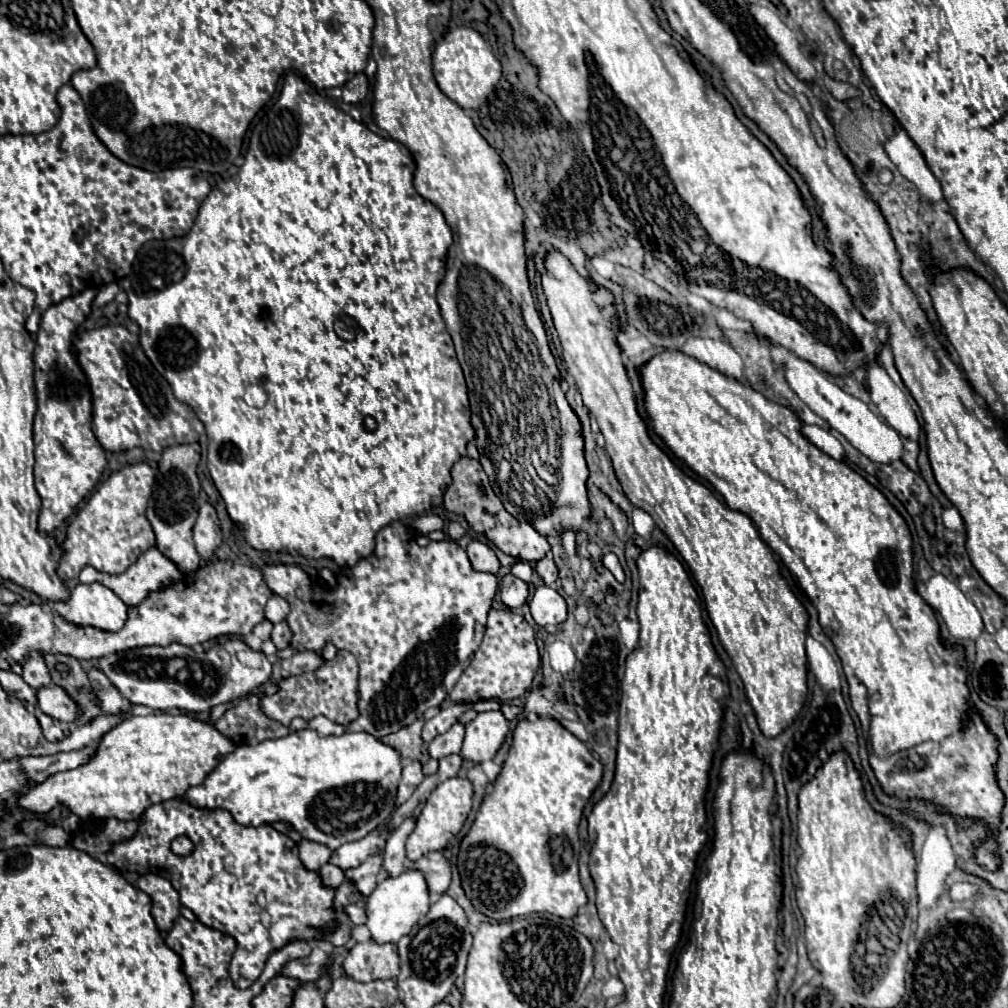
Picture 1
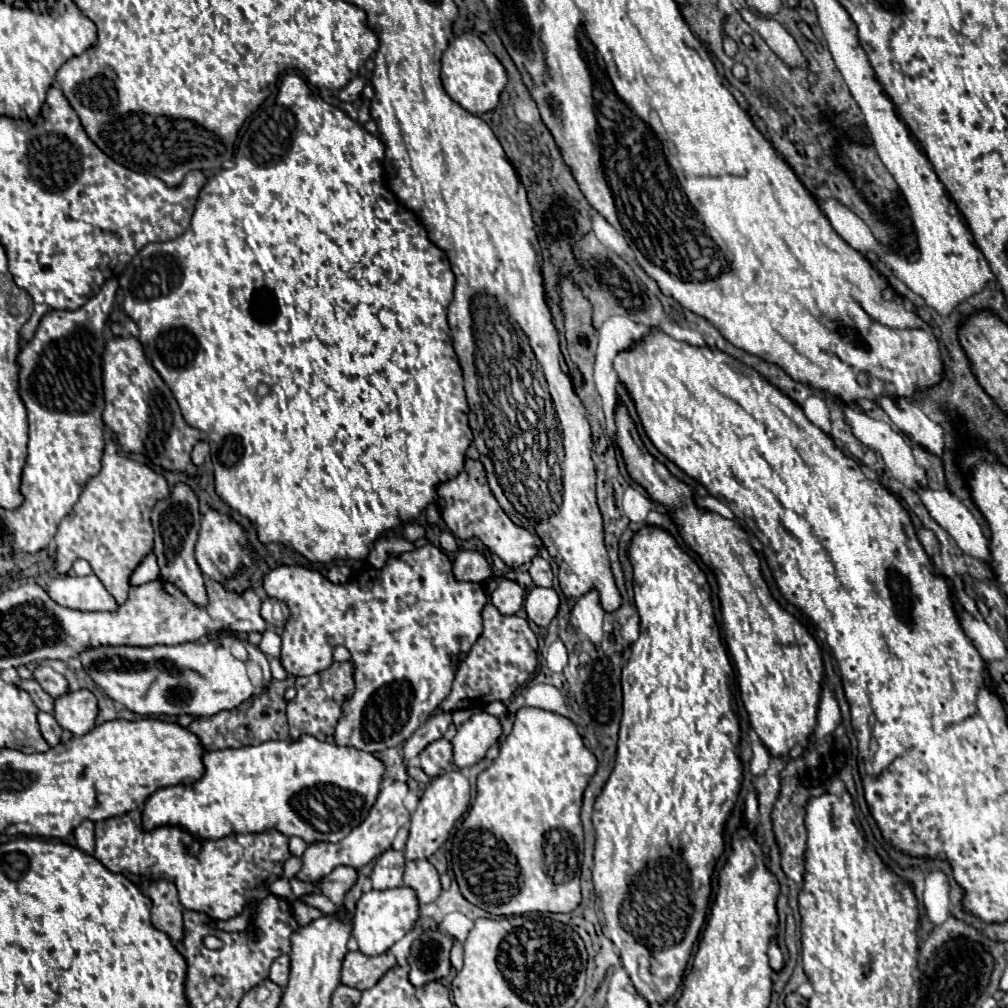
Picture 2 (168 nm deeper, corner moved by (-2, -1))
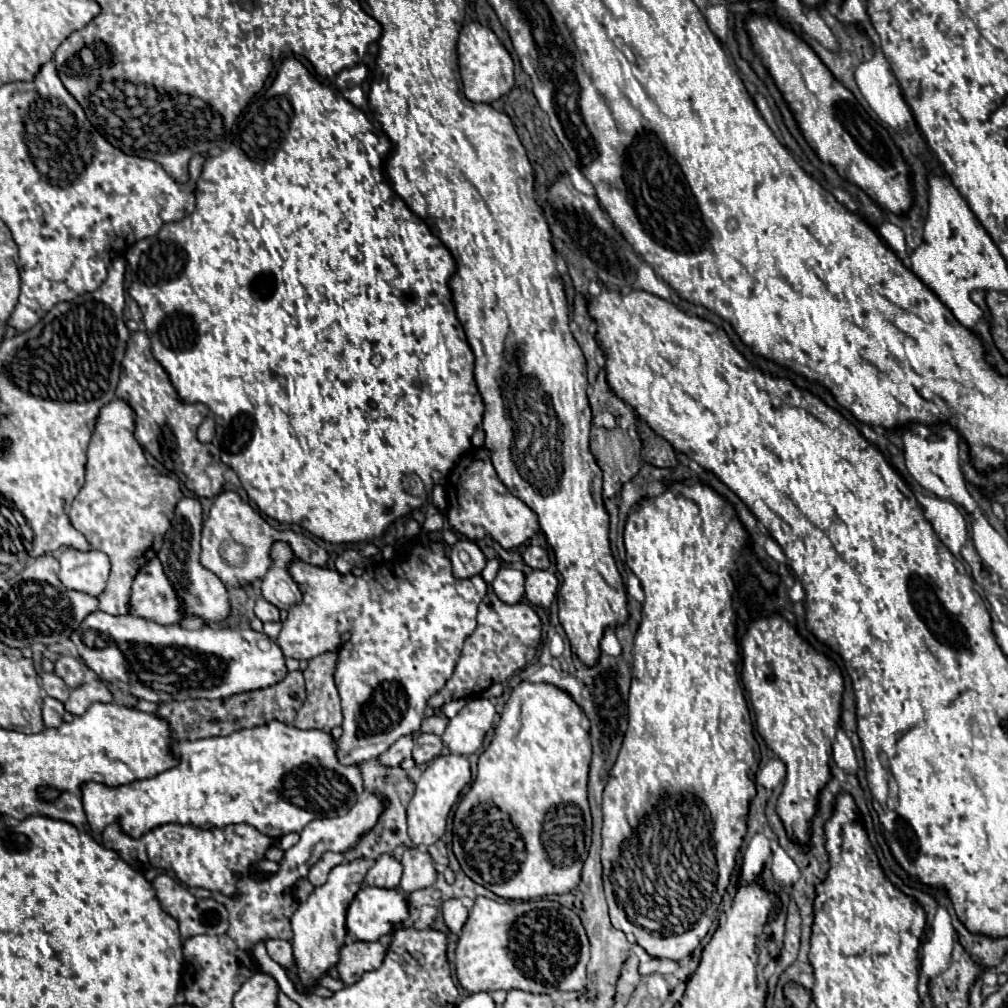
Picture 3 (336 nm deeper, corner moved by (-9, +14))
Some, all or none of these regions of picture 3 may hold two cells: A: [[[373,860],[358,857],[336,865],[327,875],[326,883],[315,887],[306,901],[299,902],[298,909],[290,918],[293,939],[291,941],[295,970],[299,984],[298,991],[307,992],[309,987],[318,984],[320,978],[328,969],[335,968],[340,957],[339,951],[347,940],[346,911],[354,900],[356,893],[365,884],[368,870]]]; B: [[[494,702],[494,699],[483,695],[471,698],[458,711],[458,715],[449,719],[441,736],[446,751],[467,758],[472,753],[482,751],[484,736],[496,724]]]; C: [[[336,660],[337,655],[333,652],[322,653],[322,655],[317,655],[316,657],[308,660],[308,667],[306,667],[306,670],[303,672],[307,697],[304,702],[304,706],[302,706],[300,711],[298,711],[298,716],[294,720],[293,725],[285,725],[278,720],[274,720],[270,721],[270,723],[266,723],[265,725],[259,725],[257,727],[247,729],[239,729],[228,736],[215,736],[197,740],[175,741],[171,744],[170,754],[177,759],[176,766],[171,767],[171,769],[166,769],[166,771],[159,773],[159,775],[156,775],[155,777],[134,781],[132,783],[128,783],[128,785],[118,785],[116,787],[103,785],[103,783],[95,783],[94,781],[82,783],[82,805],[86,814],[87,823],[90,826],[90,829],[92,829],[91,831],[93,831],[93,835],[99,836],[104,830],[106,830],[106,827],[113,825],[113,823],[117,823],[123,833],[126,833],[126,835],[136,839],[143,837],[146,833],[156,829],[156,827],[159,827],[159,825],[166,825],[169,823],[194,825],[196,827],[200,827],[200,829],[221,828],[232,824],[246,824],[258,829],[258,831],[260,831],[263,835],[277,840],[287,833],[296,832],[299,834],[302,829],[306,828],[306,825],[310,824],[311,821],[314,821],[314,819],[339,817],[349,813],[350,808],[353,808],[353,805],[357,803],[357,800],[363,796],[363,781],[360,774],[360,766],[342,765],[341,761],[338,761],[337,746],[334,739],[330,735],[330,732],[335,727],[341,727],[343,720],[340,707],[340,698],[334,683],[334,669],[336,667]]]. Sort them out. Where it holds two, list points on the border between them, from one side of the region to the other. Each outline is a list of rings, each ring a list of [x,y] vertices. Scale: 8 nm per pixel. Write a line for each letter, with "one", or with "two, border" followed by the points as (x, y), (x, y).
A: one
B: one
C: two, border (292, 725), (302, 729), (317, 728), (329, 734)

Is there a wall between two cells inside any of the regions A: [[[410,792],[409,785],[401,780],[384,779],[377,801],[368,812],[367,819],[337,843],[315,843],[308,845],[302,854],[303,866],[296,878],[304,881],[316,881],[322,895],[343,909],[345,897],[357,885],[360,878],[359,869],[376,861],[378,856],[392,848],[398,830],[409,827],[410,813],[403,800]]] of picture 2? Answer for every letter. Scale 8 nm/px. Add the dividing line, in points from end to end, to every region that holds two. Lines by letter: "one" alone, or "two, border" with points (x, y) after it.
A: two, border (358, 869), (341, 864), (316, 881)

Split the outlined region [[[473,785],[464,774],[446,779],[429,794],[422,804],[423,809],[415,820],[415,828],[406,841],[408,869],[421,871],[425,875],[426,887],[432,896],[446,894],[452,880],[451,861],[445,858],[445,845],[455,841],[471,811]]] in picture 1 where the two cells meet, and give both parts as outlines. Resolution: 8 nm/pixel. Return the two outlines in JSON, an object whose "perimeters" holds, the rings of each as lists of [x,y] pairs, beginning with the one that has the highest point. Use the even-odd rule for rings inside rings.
{"perimeters":[[[[464,774],[446,779],[429,794],[422,804],[423,809],[415,820],[415,828],[406,841],[407,861],[417,861],[432,851],[445,851],[445,845],[455,841],[455,837],[463,828],[467,815],[471,811],[473,785]]],[[[432,851],[417,861],[409,862],[408,869],[421,871],[425,875],[426,887],[432,896],[446,894],[452,880],[451,861],[445,858],[445,851]]]]}

